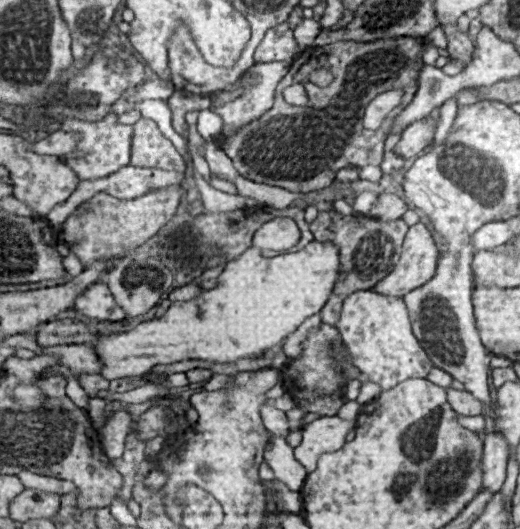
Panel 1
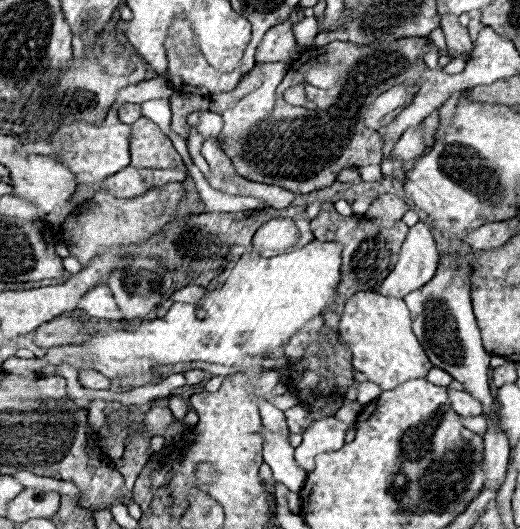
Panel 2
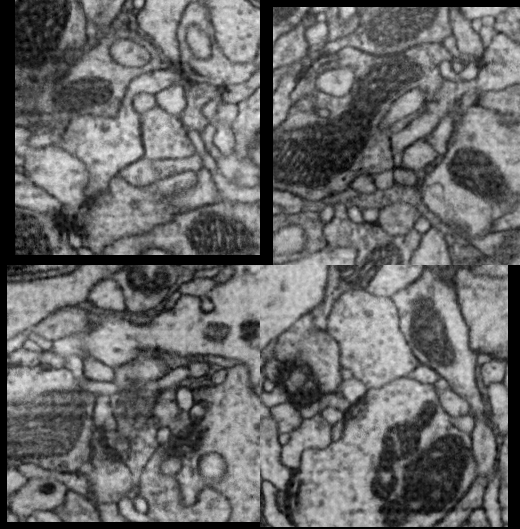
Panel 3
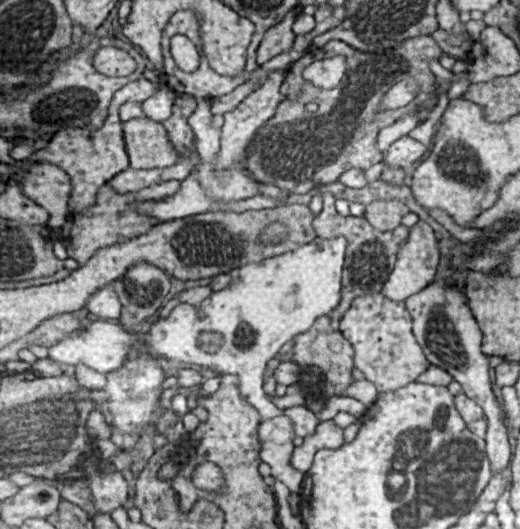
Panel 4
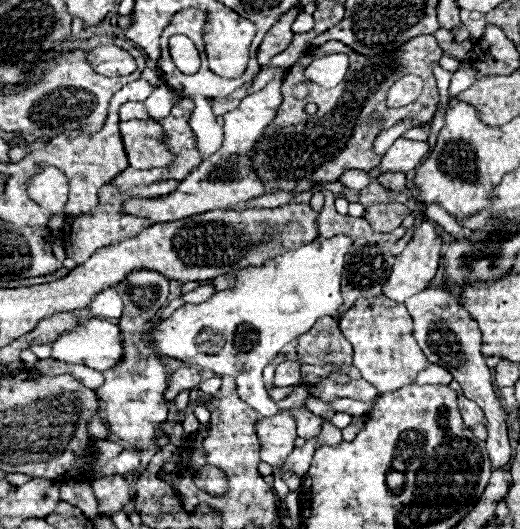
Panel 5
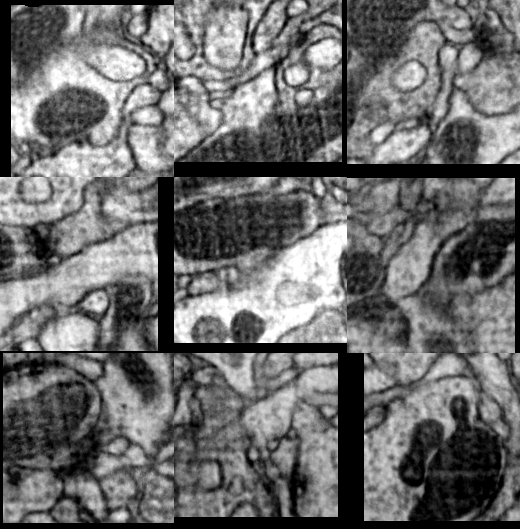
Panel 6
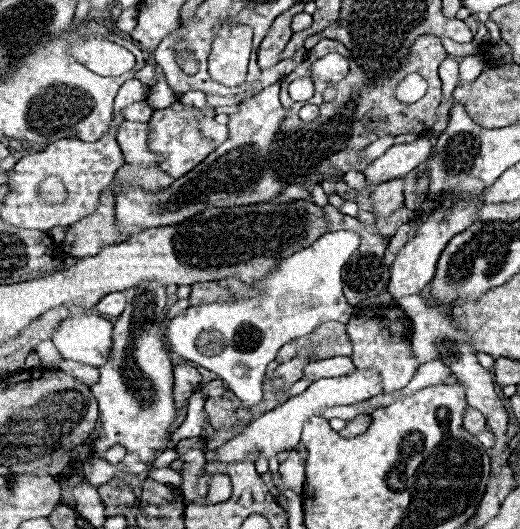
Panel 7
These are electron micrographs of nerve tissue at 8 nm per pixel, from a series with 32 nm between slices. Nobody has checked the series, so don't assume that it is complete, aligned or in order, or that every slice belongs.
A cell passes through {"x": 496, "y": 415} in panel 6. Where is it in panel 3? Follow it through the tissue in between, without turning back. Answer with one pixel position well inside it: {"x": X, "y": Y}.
{"x": 453, "y": 404}

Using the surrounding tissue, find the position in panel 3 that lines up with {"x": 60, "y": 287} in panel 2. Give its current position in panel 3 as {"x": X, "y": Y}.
{"x": 66, "y": 279}

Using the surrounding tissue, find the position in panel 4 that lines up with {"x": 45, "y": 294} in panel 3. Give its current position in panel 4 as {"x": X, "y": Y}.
{"x": 39, "y": 302}

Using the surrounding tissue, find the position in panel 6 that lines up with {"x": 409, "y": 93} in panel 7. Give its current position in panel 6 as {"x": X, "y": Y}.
{"x": 409, "y": 80}

